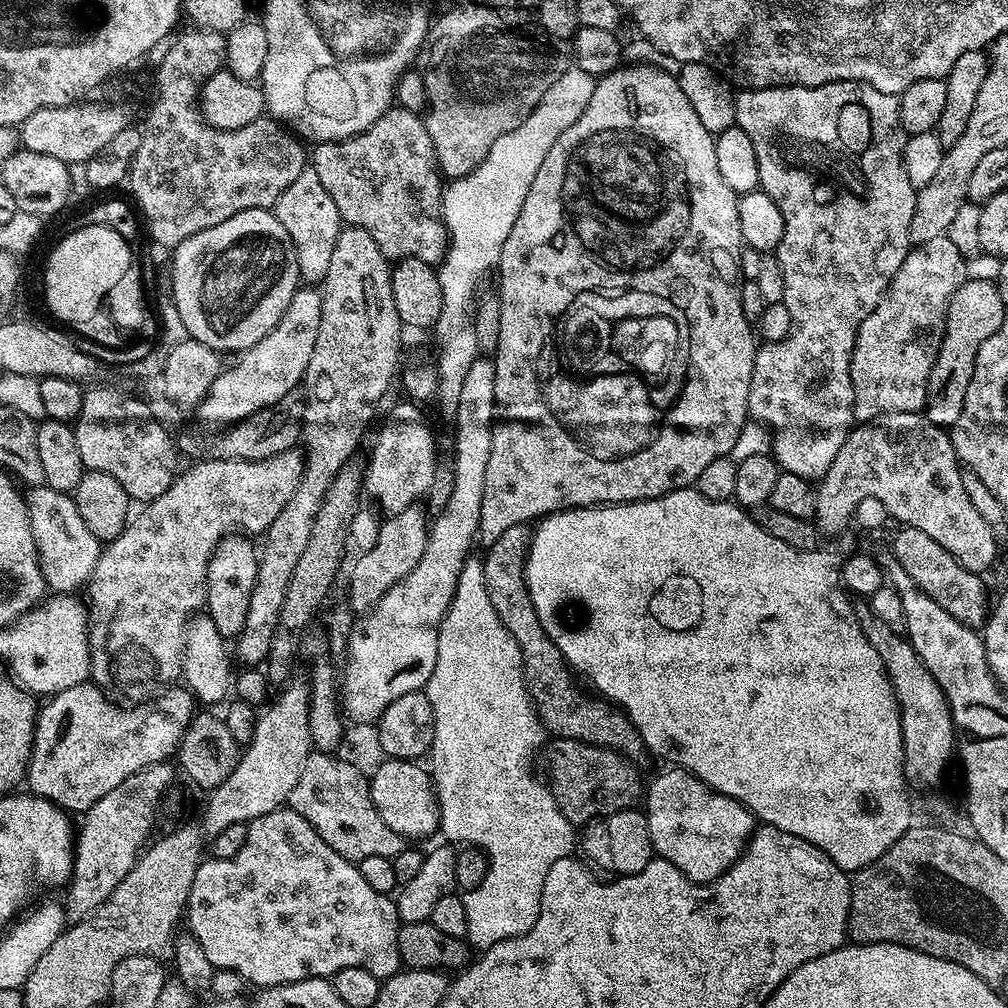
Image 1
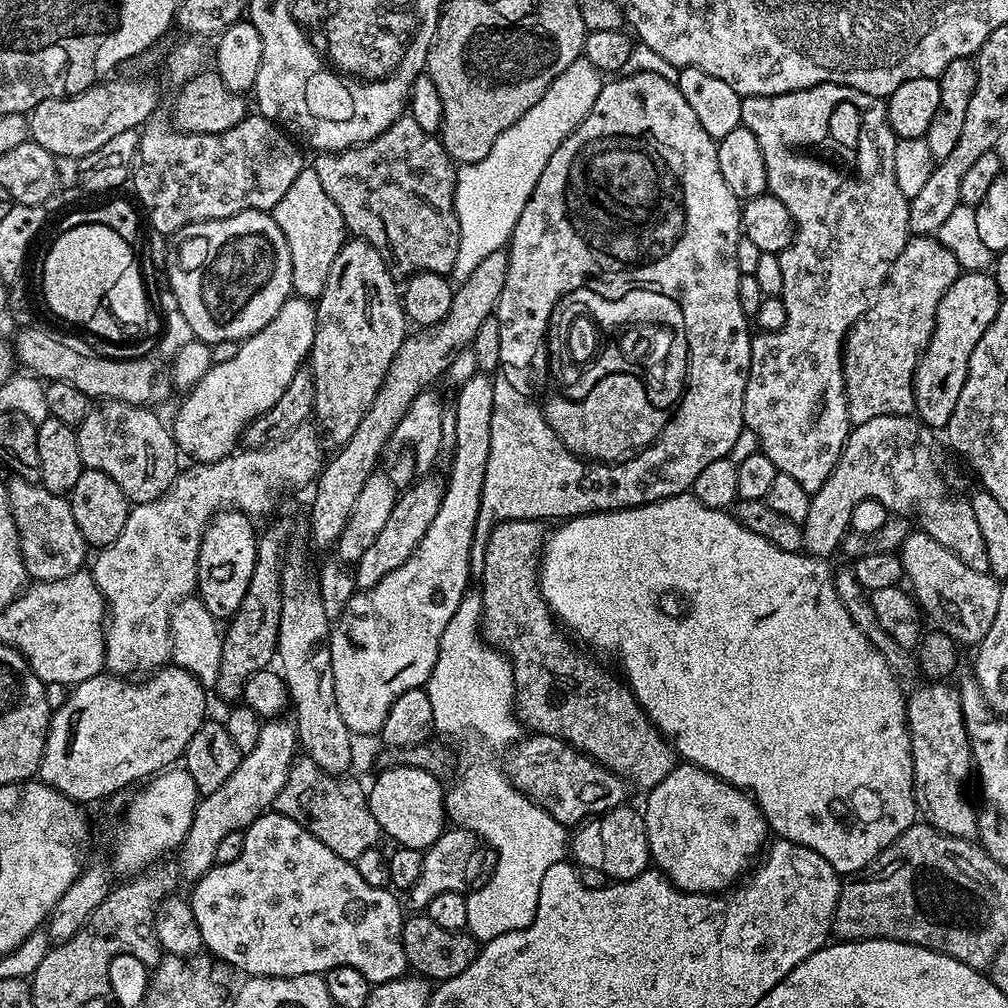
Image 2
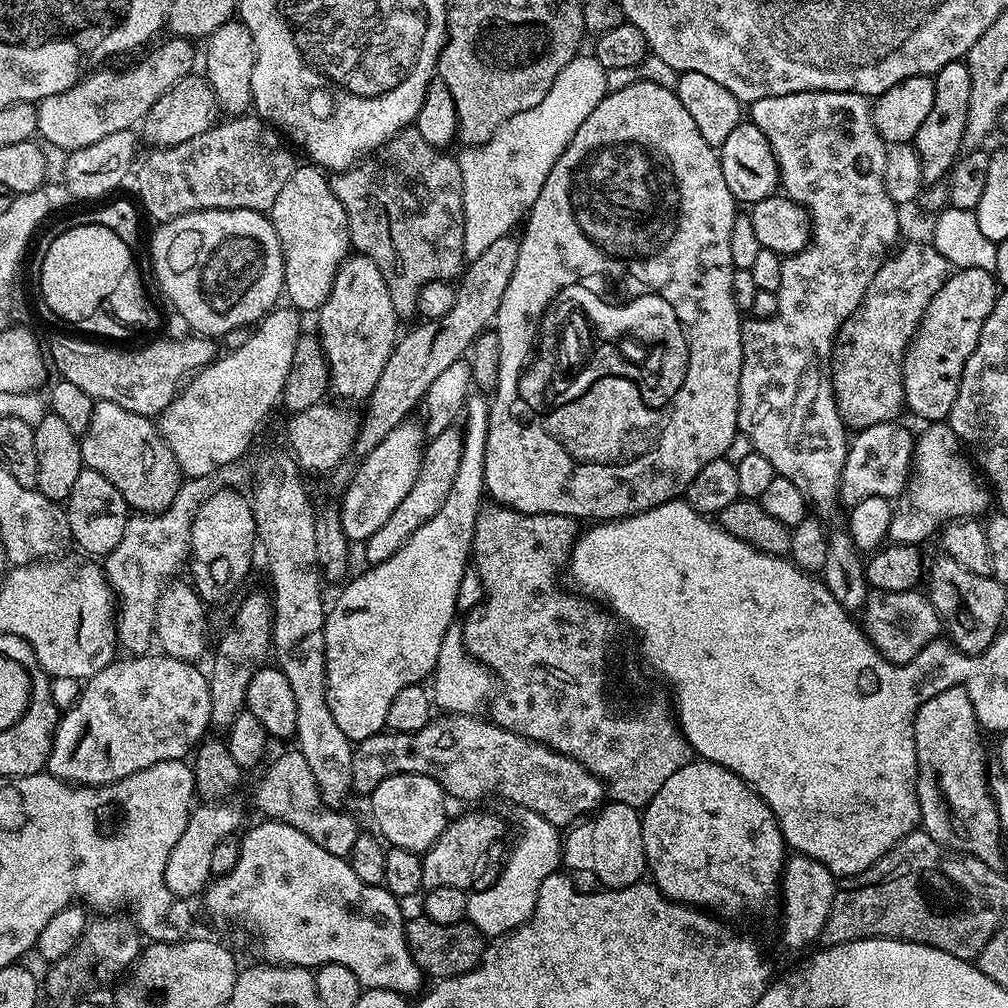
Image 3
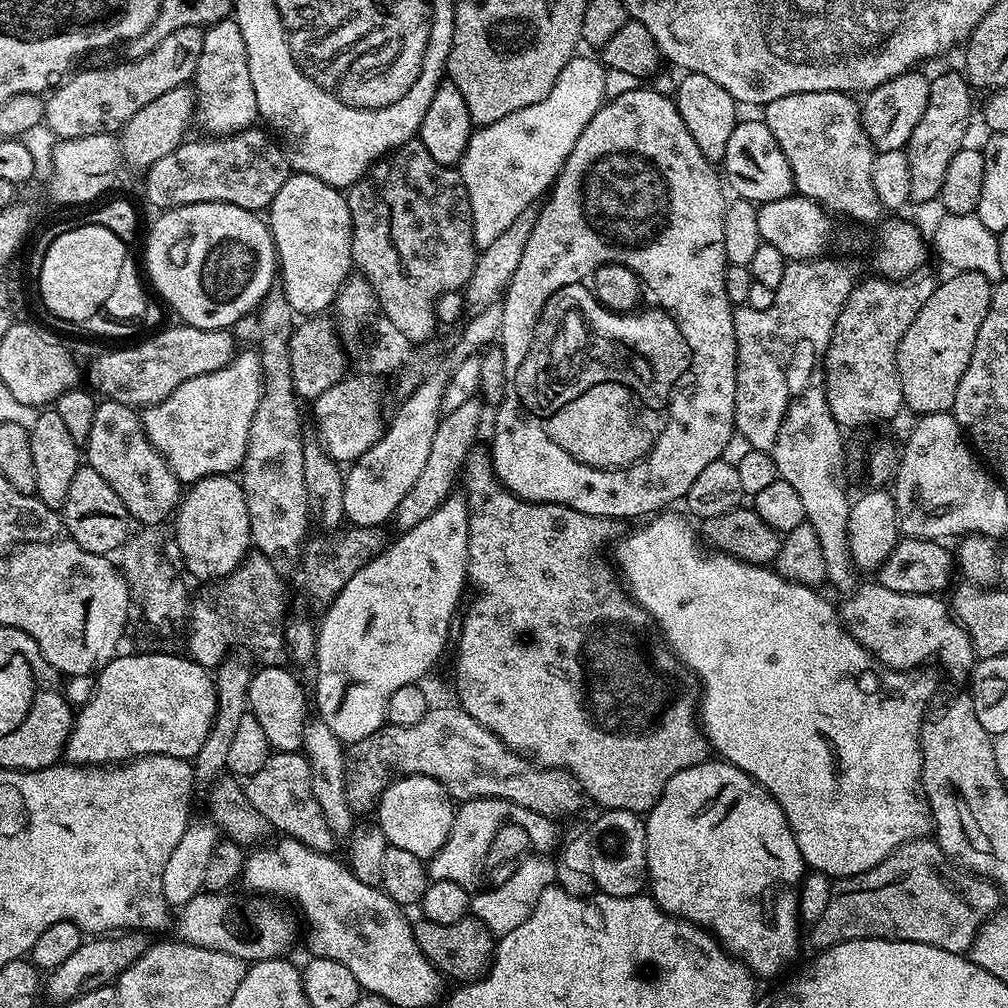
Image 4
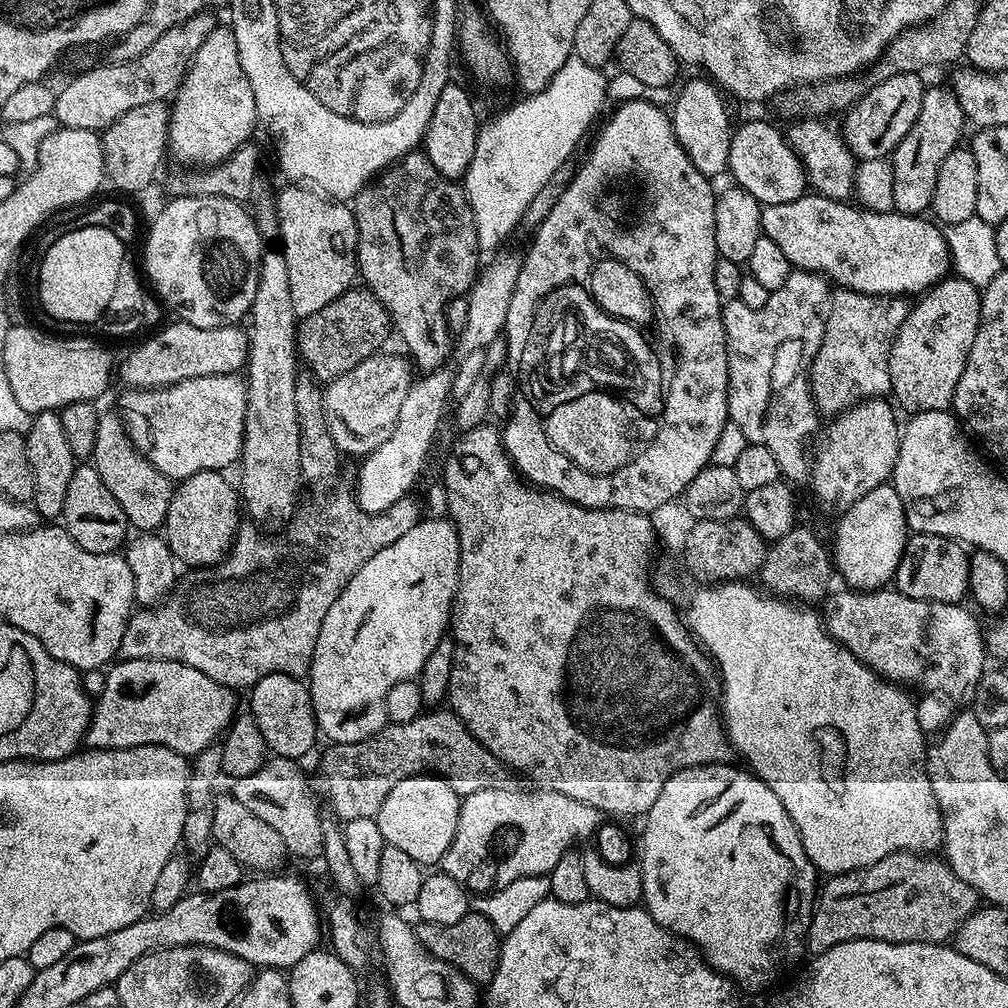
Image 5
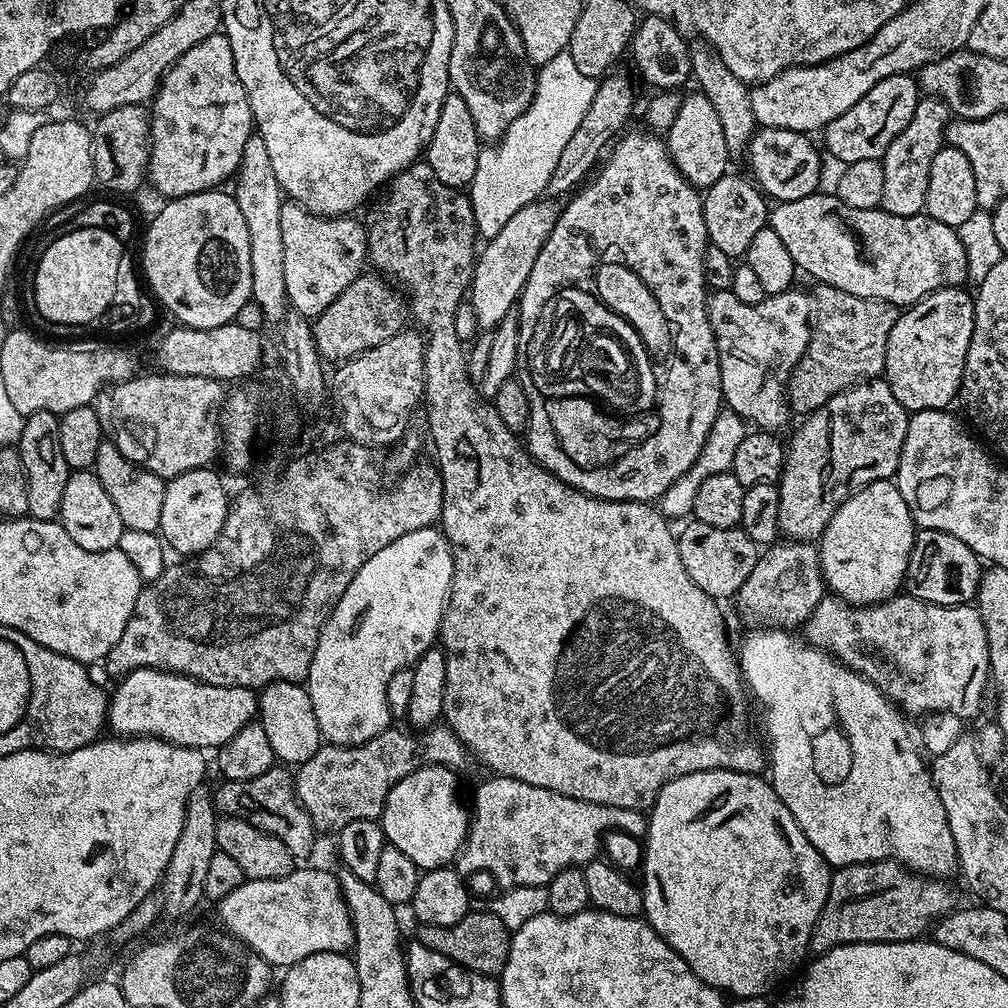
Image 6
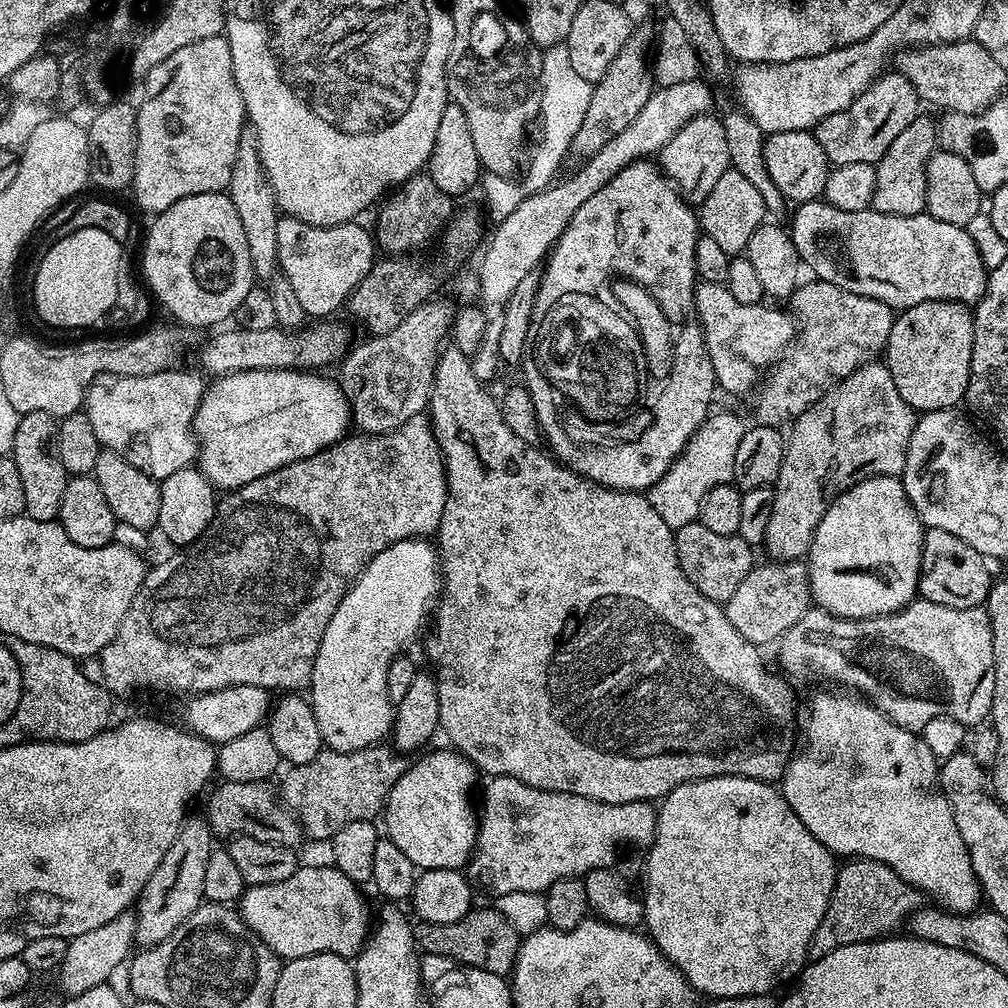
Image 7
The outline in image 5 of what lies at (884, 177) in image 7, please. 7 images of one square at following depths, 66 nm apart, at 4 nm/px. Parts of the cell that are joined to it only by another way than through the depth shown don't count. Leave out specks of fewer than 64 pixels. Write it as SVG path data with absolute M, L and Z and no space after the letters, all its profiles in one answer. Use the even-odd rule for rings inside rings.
M925 87L922 110L918 110L914 126L910 126L906 138L898 142L890 157L894 170L895 211L907 216L918 216L931 209L934 186L938 186L938 168L946 154L950 154L961 143L960 135L964 128L966 129L964 111L951 87Z

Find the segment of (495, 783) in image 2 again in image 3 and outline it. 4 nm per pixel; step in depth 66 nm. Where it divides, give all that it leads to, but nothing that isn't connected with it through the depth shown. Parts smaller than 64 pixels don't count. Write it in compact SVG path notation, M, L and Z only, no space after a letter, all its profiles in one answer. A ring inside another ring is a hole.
M521 811L520 833L516 845L500 872L500 877L481 892L468 892L467 923L473 924L485 938L499 938L521 928L534 914L538 889L550 874L561 867L561 833L546 818L533 812Z

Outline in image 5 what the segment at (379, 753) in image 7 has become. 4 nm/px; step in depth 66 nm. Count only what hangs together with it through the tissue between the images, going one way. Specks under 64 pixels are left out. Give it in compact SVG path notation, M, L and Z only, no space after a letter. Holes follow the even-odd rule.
M425 710L418 718L414 718L405 724L385 724L382 730L378 730L370 738L362 742L350 742L349 744L332 744L324 752L324 757L320 760L320 772L324 775L324 792L328 795L328 804L332 807L331 815L341 822L347 822L354 818L374 818L378 810L382 810L382 802L386 802L386 794L411 776L421 774L431 774L433 776L443 776L448 785L461 796L461 798L475 794L477 790L490 790L491 788L501 787L504 780L510 776L509 769L505 768L504 763L450 710L436 712L440 710Z

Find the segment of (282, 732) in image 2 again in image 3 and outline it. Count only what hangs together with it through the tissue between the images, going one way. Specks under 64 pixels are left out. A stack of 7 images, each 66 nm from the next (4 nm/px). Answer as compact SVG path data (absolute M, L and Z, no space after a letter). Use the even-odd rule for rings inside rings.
M212 802L197 805L188 819L187 826L182 832L182 837L170 852L170 859L166 862L164 881L173 897L190 898L201 895L211 883L212 871L210 870L211 857L218 842L222 838L233 835L240 824L240 812L230 802Z

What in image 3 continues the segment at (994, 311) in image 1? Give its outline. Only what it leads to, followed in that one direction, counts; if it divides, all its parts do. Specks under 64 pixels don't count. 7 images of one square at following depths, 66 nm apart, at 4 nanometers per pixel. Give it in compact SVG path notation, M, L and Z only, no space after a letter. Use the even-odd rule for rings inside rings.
M961 268L953 271L944 285L930 298L930 306L926 306L926 314L908 344L904 355L904 402L907 411L921 416L924 422L947 421L950 410L958 398L958 386L962 382L962 370L974 354L974 346L978 346L978 338L990 310L998 295L998 285L993 273L986 270Z

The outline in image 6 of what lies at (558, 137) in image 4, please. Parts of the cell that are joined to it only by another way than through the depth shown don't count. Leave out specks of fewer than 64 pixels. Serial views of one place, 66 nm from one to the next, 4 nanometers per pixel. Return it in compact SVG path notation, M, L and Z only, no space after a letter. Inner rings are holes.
M566 50L550 58L550 62L539 65L536 92L530 106L518 118L514 118L514 122L510 122L498 142L481 147L477 155L470 199L477 233L485 241L492 240L518 210L541 199L566 142L570 142L586 110L590 110L590 102L594 102L596 85L593 77L578 70L574 58L570 58Z

